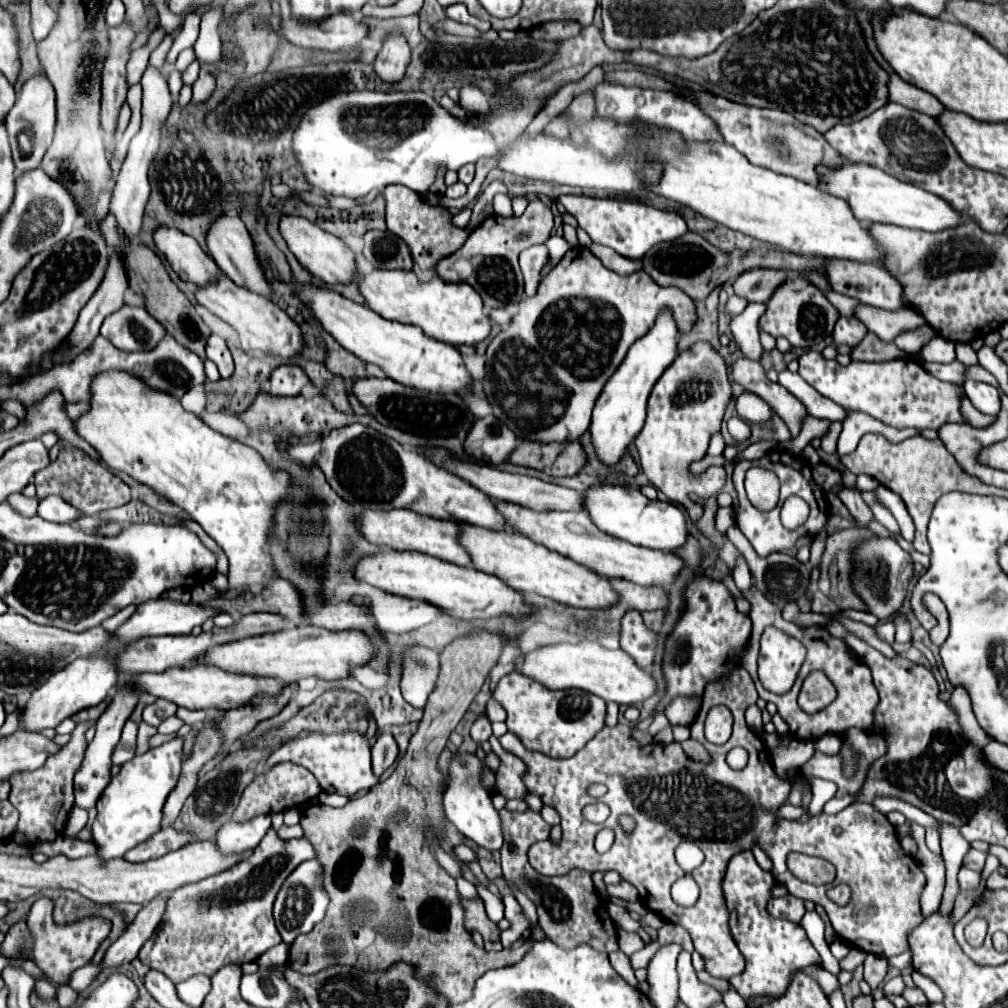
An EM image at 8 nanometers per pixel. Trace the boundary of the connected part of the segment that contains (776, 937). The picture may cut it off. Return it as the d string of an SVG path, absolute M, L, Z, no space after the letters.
M743 850L735 854L729 860L725 878L723 878L723 892L729 908L729 926L733 932L733 938L737 942L737 948L741 950L745 958L745 970L739 976L733 976L729 982L733 988L749 1000L751 996L775 996L779 998L785 994L789 982L791 982L791 972L821 964L819 952L813 948L809 942L805 930L799 924L793 924L789 920L773 918L767 912L767 900L771 898L771 888L773 888L773 874L765 872L759 868L755 862L751 850Z

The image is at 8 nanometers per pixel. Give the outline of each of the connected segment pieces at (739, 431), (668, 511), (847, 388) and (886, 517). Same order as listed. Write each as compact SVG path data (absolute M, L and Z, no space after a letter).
M738 416L731 417L727 421L727 428L737 443L747 440L751 436L751 427Z
M611 484L591 486L583 494L583 510L591 516L591 520L599 530L625 542L631 542L635 546L671 552L685 544L687 526L681 510L671 502L649 500L637 488L611 486Z
M805 352L799 358L799 374L825 398L833 400L835 404L843 406L845 410L861 410L887 426L893 428L933 428L937 430L945 422L967 422L959 410L959 390L949 384L941 382L931 376L919 362L911 358L903 360L889 360L889 362L851 362L849 366L841 366L835 360L825 360L821 352Z
M863 492L863 498L865 498L865 502L871 506L873 516L875 516L875 520L877 520L879 524L883 524L891 534L901 534L901 532L899 532L899 526L897 526L897 522L895 522L895 518L891 516L891 512L889 512L887 508L883 508L883 506L875 500L873 492Z

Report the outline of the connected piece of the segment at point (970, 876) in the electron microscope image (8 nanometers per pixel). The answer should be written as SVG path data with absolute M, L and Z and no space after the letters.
M960 868L957 882L959 882L959 892L969 892L969 890L977 890L979 886L979 872L973 872L969 868Z

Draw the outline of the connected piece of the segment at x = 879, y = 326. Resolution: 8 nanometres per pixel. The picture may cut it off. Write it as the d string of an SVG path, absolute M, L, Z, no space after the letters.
M861 304L855 308L855 318L863 320L863 324L885 342L893 342L893 338L897 338L907 328L917 328L921 324L927 324L925 318L911 308L883 310L883 308L867 306L867 304Z

